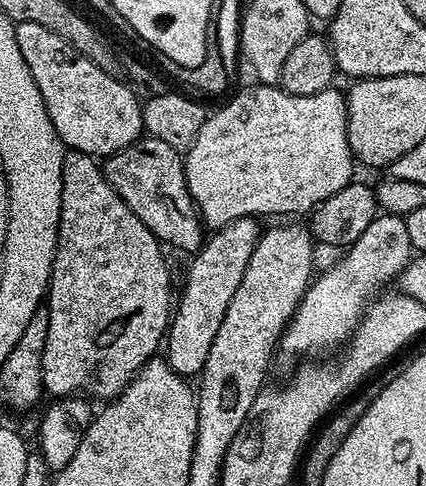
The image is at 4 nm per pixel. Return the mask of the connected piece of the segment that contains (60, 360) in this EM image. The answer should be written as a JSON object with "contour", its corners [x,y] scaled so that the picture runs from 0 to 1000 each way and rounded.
{"contour":[[[153,313],[146,327],[146,434],[136,459],[136,500],[122,543],[122,570],[113,576],[108,605],[113,679],[99,722],[99,780],[106,802],[131,815],[124,819],[160,821],[150,817],[169,817],[176,809],[200,809],[207,817],[244,817],[242,821],[275,817],[310,786],[329,757],[369,733],[366,716],[373,710],[378,716],[408,642],[404,562],[394,556],[394,537],[385,531],[385,519],[390,519],[387,506],[357,481],[352,467],[343,467],[343,459],[333,459],[333,451],[324,451],[324,442],[315,442],[315,434],[305,434],[305,426],[296,426],[286,401],[277,401],[277,393],[268,393],[268,385],[258,385],[258,377],[244,366],[237,333],[228,325],[214,323],[209,315]]]}

